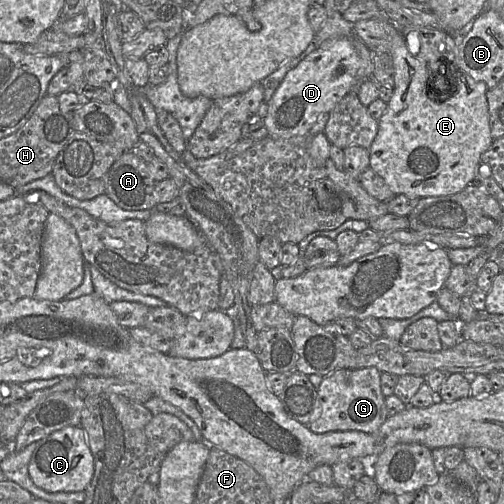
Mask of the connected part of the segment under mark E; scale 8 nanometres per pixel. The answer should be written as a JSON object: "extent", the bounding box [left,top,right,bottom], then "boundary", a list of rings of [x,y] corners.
{"extent":[369,43,491,198],"boundary":[[[406,43],[398,44],[391,50],[394,65],[394,87],[387,109],[378,120],[377,135],[369,148],[369,168],[379,174],[395,194],[410,198],[445,196],[458,193],[471,184],[478,173],[481,155],[491,146],[491,135],[487,85],[475,81],[463,69],[453,64],[441,62],[440,73],[445,74],[450,83],[450,91],[443,100],[431,97],[429,84],[432,80],[430,63],[417,59],[408,51]]]}

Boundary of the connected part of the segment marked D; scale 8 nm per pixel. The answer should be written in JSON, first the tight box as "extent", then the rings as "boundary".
{"extent":[265,38,358,139],"boundary":[[[348,38],[324,42],[285,75],[268,102],[265,125],[269,136],[287,139],[308,134],[318,117],[329,113],[357,82],[358,53]]]}

